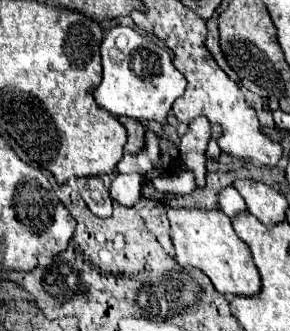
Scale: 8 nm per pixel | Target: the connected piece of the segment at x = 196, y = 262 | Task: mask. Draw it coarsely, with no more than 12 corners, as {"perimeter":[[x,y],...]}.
{"perimeter":[[168,209],[178,265],[224,297],[256,295],[248,245],[220,209]]}

